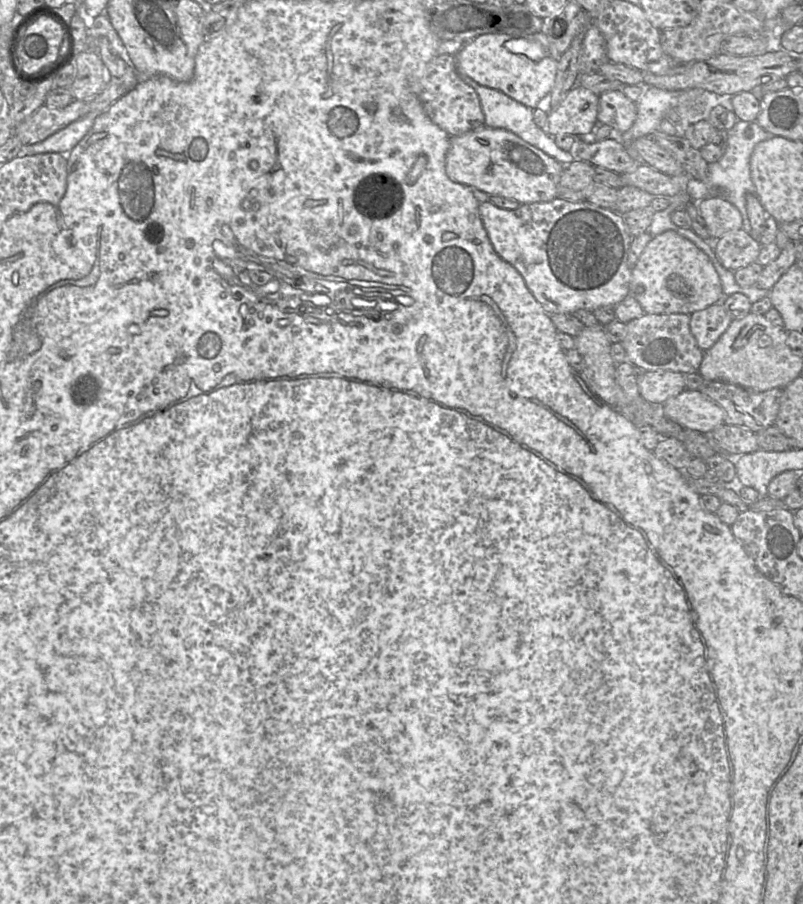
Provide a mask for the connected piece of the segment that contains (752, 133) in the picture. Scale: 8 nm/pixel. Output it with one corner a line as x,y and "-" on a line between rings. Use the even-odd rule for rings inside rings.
738,120
737,123
727,131
728,144
724,155
720,160
708,164
708,174
705,180
696,180
690,178
687,184
687,192
679,192
670,198
671,204
663,211
655,212
652,223
648,228
648,233
652,237
657,236
665,231
672,230
677,232
680,236
690,240
699,249
701,249
711,260
714,268
716,269
722,284
724,296
730,296
734,293
744,294
750,300
751,304
769,297
770,291
759,288
758,286
742,287
737,284
734,277
735,271
730,271
723,267
714,251
714,241
717,239
702,239
691,228
685,229
675,225
671,219
671,215
676,210
685,210
685,206
690,202
699,202
706,198
724,198
733,204
741,213
743,226
742,229
751,234
751,224
746,210
746,194
755,193
754,184
751,179
750,172
750,158
755,146
765,140
768,140
775,135
764,130
756,121
746,122

